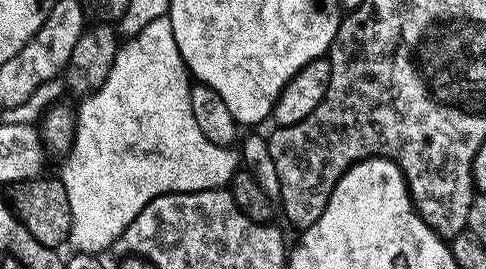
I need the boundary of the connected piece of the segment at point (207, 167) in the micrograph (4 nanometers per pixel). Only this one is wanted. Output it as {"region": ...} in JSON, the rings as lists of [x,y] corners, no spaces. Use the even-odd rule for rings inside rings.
{"region":[[[167,17],[152,21],[152,25],[147,25],[145,29],[140,29],[140,33],[129,36],[119,46],[116,53],[116,61],[112,61],[112,69],[108,73],[108,81],[100,85],[98,91],[93,91],[91,95],[85,96],[82,103],[76,107],[77,123],[74,131],[74,144],[70,146],[68,154],[65,156],[66,164],[62,167],[60,178],[64,189],[68,193],[68,205],[70,206],[70,238],[69,246],[74,246],[73,250],[78,253],[102,253],[102,250],[113,248],[114,243],[136,221],[136,217],[142,212],[145,205],[151,203],[156,197],[174,194],[176,192],[196,192],[207,191],[210,188],[225,188],[234,174],[240,167],[240,155],[235,148],[213,145],[208,141],[208,137],[200,130],[200,125],[196,125],[196,117],[192,117],[192,101],[190,100],[190,89],[192,86],[192,76],[186,67],[184,57],[180,57],[180,49],[176,49],[176,37],[172,34],[172,21]]]}

